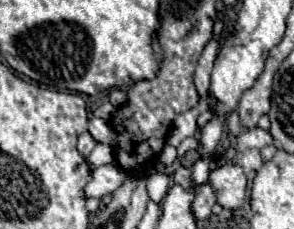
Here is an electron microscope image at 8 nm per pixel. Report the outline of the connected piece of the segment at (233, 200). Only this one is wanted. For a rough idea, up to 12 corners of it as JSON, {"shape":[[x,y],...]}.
{"shape":[[226,164],[210,172],[218,204],[238,210],[246,198],[246,176]]}

